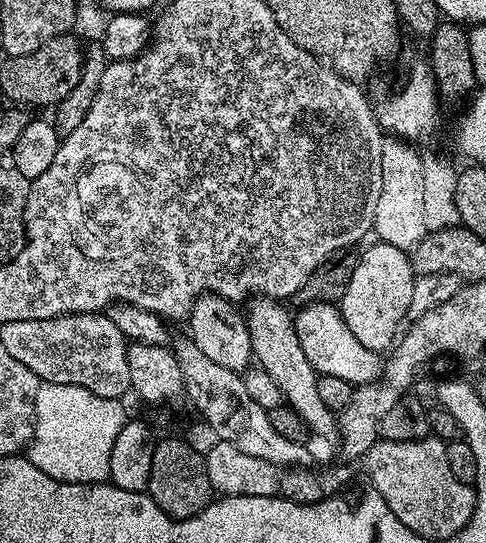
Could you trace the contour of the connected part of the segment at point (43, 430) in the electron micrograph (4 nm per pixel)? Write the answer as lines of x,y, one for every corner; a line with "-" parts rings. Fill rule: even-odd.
42,383
36,393
36,417
34,418
34,439
28,448
28,458
36,469
48,473
57,483
104,483
110,478
112,445
116,436
128,422
128,414
117,399
105,399
88,389
76,385

